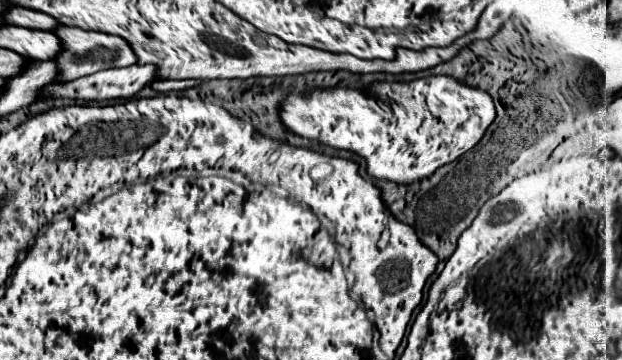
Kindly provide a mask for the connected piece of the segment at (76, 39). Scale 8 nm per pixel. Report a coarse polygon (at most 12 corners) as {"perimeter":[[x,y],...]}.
{"perimeter":[[61,27],[61,81],[139,61],[123,37]]}

